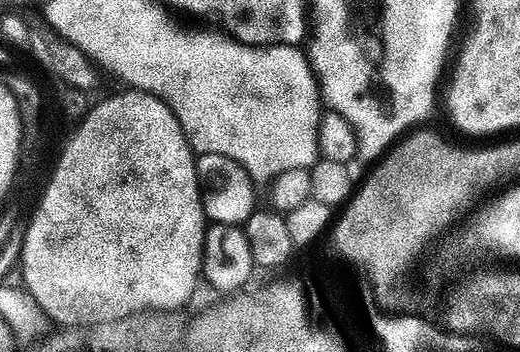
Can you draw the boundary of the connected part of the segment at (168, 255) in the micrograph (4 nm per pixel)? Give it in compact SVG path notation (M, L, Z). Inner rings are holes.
M116 97L109 105L100 105L96 113L92 113L89 121L84 121L84 129L76 132L76 142L69 146L64 162L60 164L60 174L52 180L52 190L39 194L40 202L32 213L32 222L27 222L24 231L24 245L21 247L19 267L25 276L24 288L28 294L42 307L49 322L57 326L89 325L106 323L107 320L118 320L132 313L149 309L179 310L187 306L191 292L198 288L202 274L202 251L204 250L204 230L206 218L200 184L196 174L197 154L192 152L190 143L170 107L157 97Z

